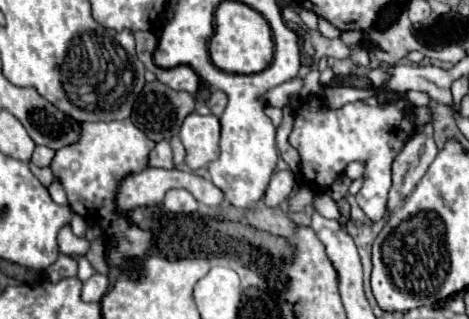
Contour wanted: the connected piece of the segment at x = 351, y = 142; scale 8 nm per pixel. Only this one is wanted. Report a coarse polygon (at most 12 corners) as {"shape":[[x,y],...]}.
{"shape":[[310,98],[288,142],[314,190],[366,162],[356,202],[380,220],[394,156],[430,122],[362,100]]}

